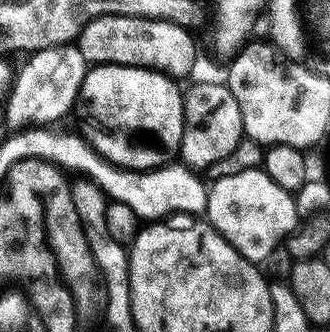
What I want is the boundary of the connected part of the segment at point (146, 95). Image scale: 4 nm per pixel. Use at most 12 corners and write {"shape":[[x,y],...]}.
{"shape":[[87,69],[80,133],[124,170],[182,143],[183,91],[158,70]]}

